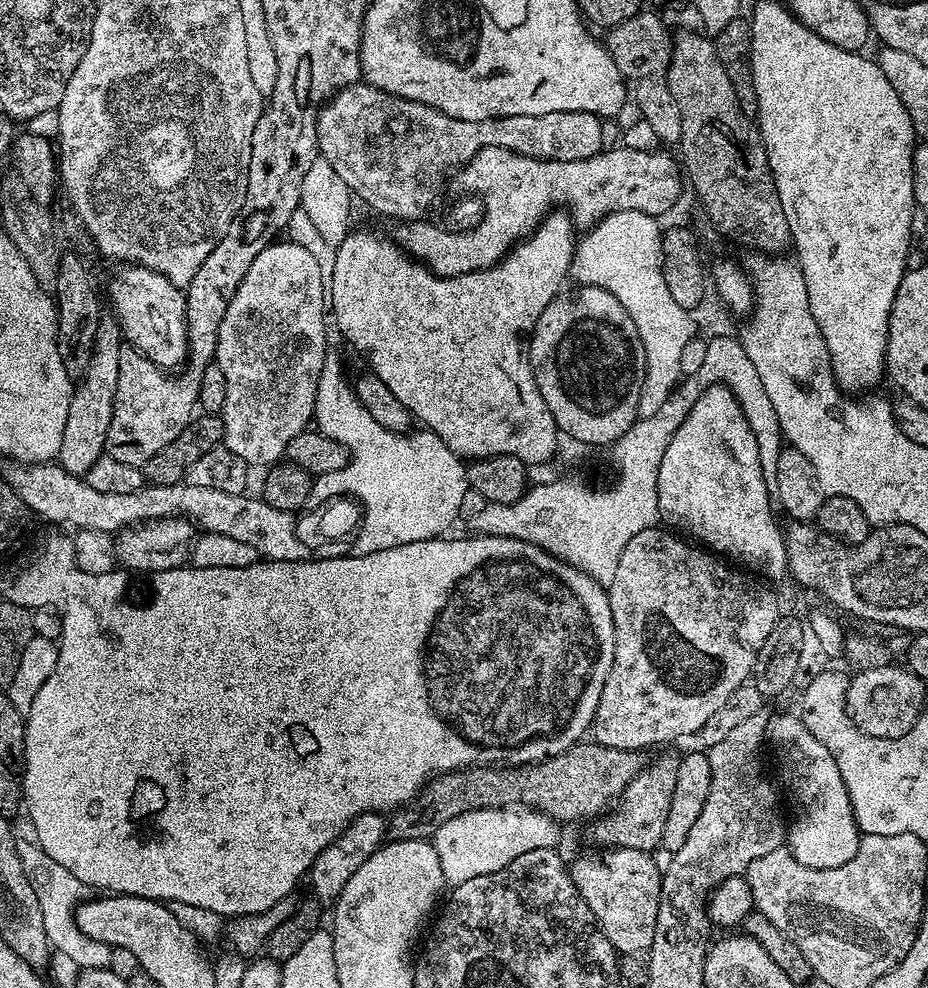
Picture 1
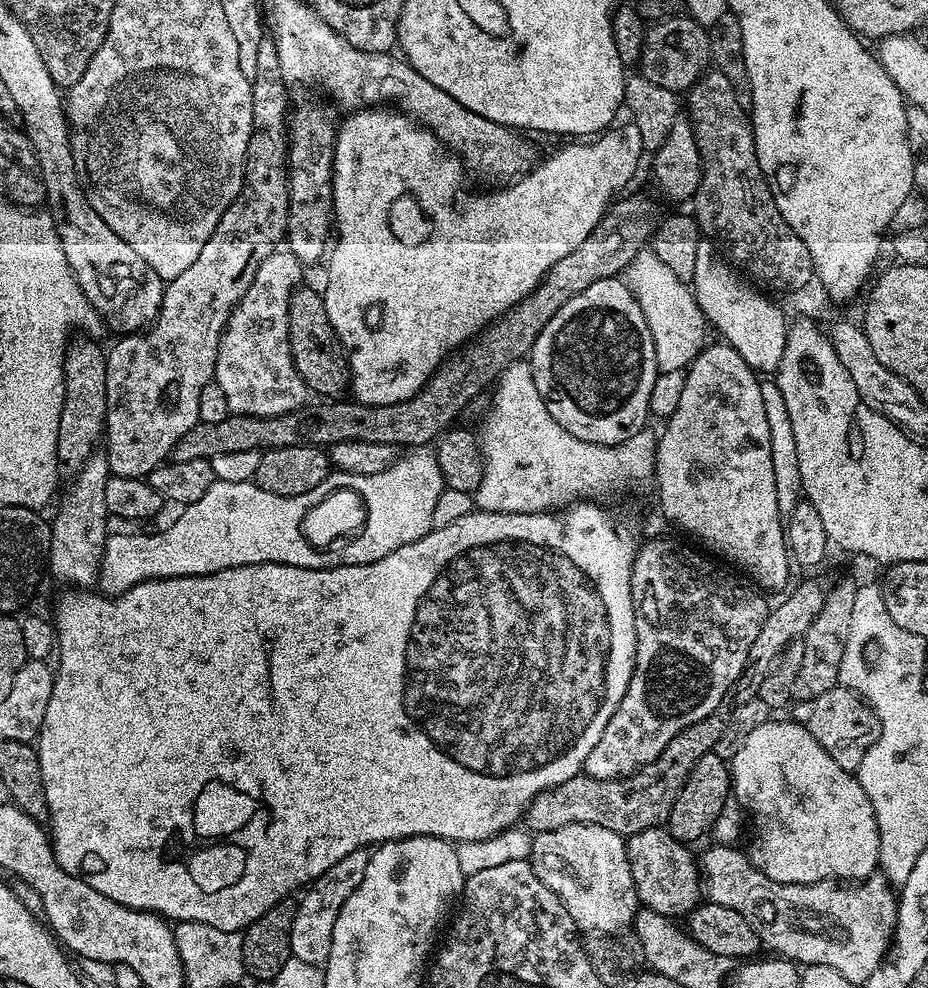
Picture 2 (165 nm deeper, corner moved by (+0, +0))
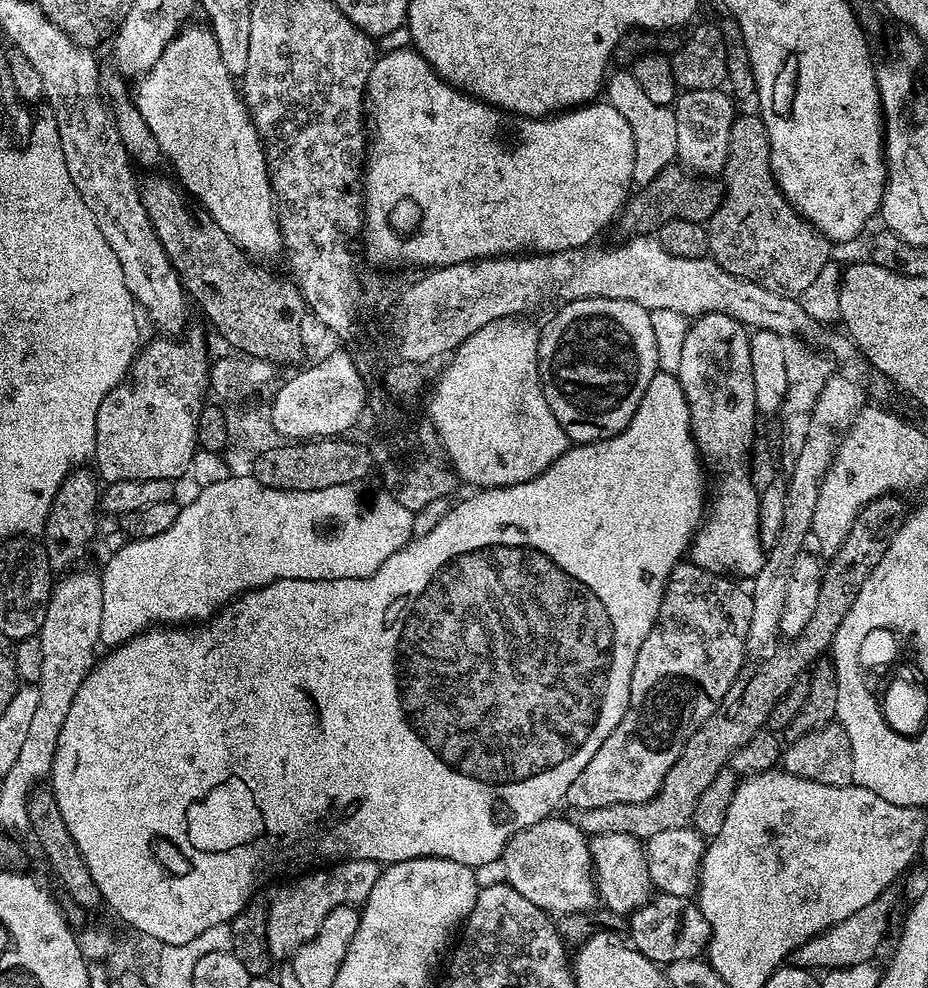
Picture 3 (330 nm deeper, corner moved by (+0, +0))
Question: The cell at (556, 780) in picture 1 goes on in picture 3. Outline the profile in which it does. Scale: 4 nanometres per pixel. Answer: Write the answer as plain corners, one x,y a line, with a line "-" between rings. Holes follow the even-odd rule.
896,494
879,496
876,500
870,501
857,514
856,521
854,521
850,532
846,534
841,548
827,561
826,567
823,569
820,578
820,593
818,594
818,610
814,610
814,618
810,618
810,622
806,622
806,630
802,630
802,634
789,639
787,641
788,648
782,649
781,652
773,651
771,653
773,656
769,660
762,661
752,673
748,673
748,670
741,671
730,686
726,698
722,698
718,710
714,710
714,714
710,714
710,718
706,718
706,722
702,722
700,729
686,742
678,762
674,762
674,766
670,766
659,794
641,804
615,804
614,806
598,806
594,810
575,810
571,813
570,819
573,824
579,826
581,832
589,837
602,834
630,834
638,841
647,842
654,834
663,834
665,830
687,828
692,824
694,806
698,806
698,798
702,798
706,786
710,786
710,782
714,782
714,778
718,778
722,769
729,767
728,759
731,756
733,759
740,749
746,747
767,725
768,715
775,709
776,704
787,695
792,687
798,684
801,679
799,678
800,672
806,671
805,673
807,673
820,660
819,656
823,652
825,655
831,649
832,639
838,634
838,626
842,626
842,618
846,618
846,613
850,611
850,606
854,606
854,598
858,598
866,578
878,566
880,559
888,553
892,541
896,539
896,532
904,525
906,511
904,512
904,504
900,500
903,499

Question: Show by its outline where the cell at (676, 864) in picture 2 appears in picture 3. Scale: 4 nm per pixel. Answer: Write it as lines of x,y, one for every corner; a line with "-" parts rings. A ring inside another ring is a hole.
602,834
591,837
588,849
592,855
596,894
599,903
607,911
628,918
636,909
652,899
654,889
646,866
644,844
641,841
634,839
630,834

